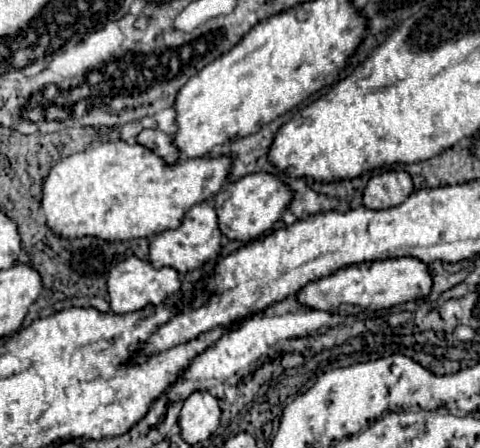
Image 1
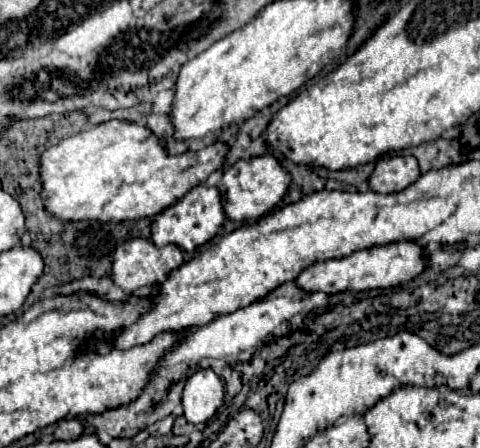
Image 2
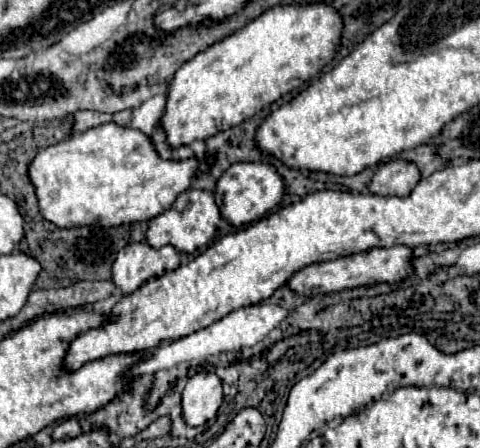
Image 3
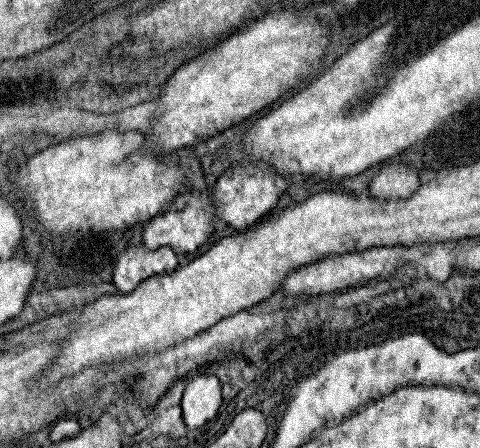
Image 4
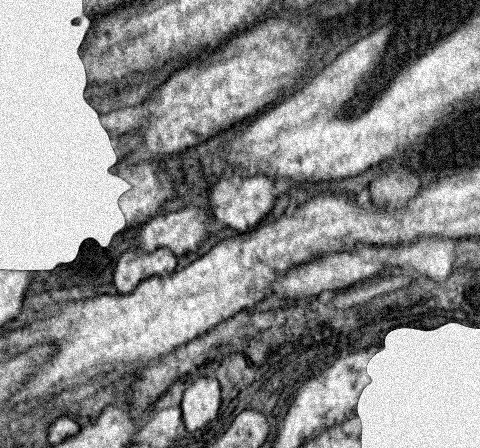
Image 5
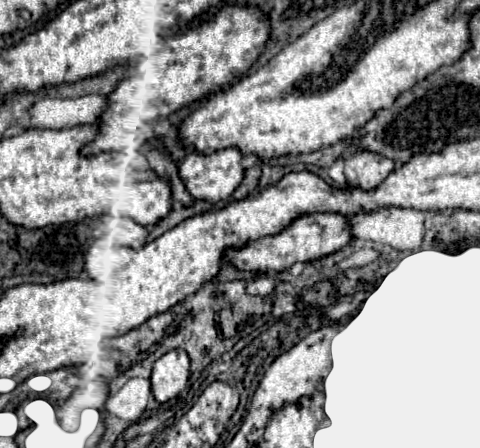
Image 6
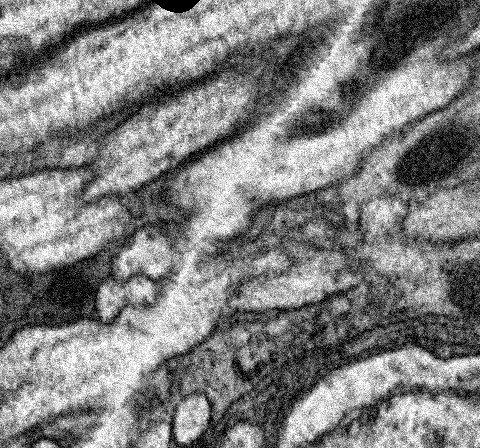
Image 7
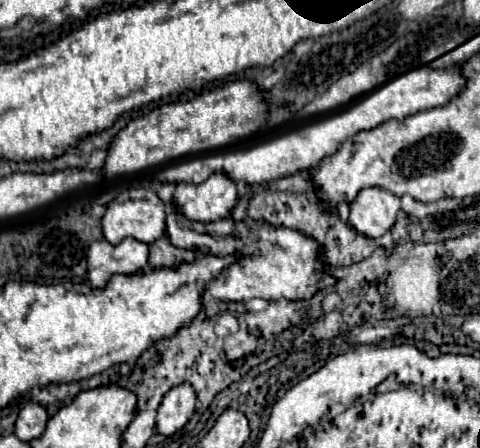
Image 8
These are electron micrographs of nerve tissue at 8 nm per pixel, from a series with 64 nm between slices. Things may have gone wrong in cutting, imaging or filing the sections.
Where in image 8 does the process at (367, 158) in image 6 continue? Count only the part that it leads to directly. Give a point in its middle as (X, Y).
(374, 212)

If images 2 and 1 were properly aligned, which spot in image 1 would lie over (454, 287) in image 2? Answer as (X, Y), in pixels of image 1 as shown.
(449, 306)

